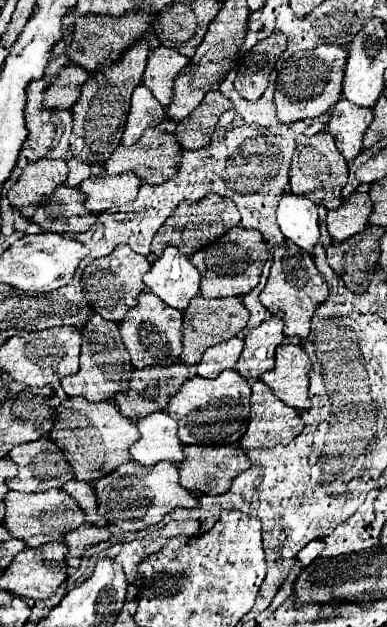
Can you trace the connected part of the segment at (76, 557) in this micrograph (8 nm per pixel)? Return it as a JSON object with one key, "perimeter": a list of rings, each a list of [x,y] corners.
{"perimeter":[[[82,524],[80,528],[72,530],[72,534],[64,536],[64,544],[68,546],[68,566],[78,568],[84,552],[90,546],[100,544],[100,542],[110,540],[110,538],[112,538],[112,534],[106,528],[100,528],[100,526],[86,526],[86,524]]]}

